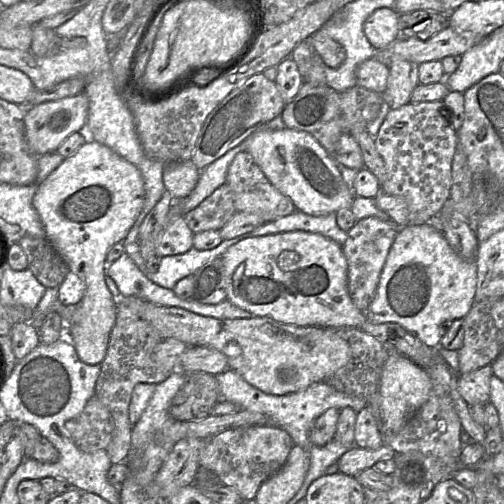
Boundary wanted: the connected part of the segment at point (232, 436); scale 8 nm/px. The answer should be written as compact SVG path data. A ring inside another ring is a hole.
M273 425L229 428L202 439L200 466L215 472L223 485L234 487L244 501L255 499L260 486L284 466L295 445L286 430Z

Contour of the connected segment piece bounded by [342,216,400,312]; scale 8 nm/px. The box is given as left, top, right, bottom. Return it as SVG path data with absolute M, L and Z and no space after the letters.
M370 216L357 220L348 231L346 242L342 246L348 265L348 291L356 307L363 312L368 310L375 297L381 271L399 229L392 221Z

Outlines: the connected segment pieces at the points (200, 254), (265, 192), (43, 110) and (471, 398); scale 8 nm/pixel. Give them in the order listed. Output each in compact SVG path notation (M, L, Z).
M191 247L182 254L159 257L160 262L156 272L145 275L155 284L173 289L180 279L192 275L206 262L215 258L214 249L198 250Z
M241 151L231 162L226 183L233 192L236 211L244 211L261 217L265 223L286 216L296 210L289 197L282 194L265 176L248 151Z
M84 92L56 101L48 101L25 108L24 130L27 145L32 154L41 156L55 152L73 132L79 132L87 122L88 97Z
M491 365L457 375L457 387L463 400L469 405L486 404L490 401Z

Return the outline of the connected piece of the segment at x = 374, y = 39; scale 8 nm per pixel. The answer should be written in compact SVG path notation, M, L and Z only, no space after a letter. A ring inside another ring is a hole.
M382 7L366 19L363 26L364 34L377 51L389 47L400 37L399 15L393 8Z

